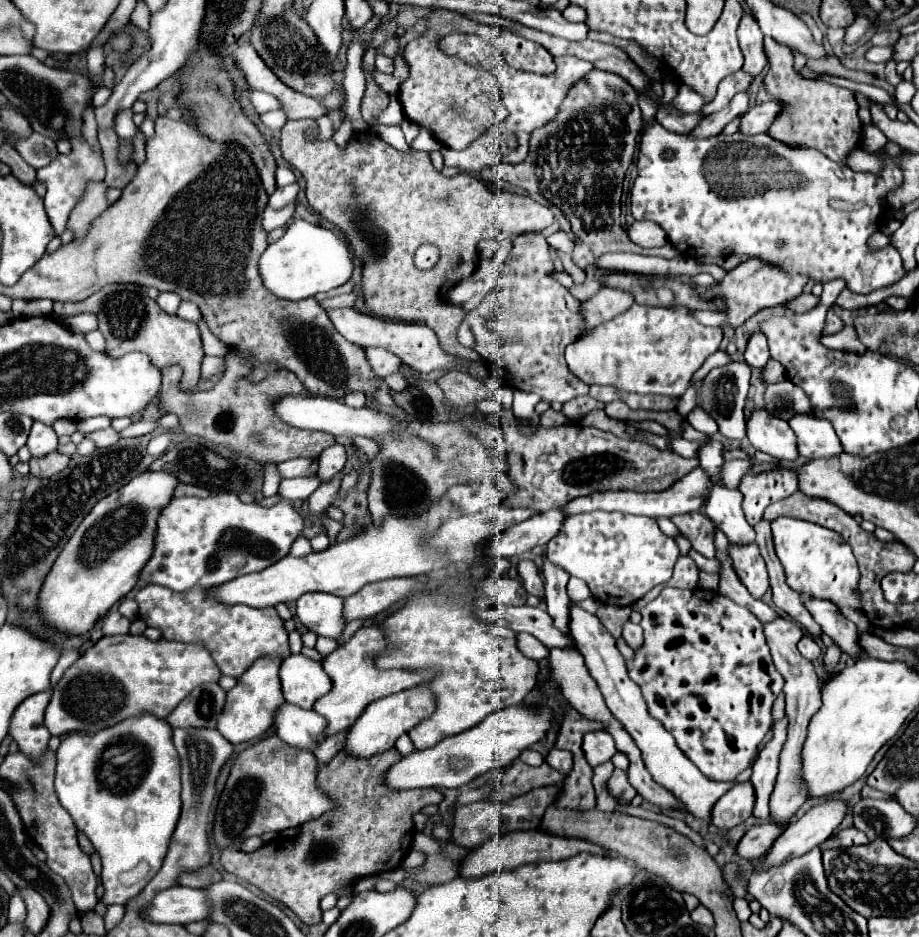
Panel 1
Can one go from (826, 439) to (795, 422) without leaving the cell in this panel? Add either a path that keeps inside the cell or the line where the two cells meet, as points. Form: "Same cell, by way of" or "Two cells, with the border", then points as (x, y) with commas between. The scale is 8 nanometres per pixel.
Same cell, by way of (815, 437)

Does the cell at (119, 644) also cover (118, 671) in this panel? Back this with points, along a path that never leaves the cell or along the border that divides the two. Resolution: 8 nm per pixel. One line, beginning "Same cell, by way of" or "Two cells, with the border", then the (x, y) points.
Same cell, by way of (112, 658)

